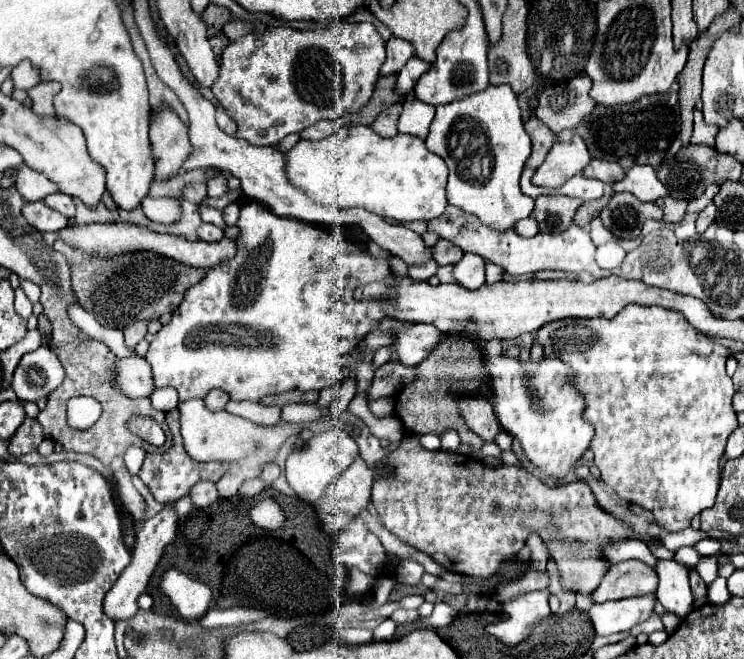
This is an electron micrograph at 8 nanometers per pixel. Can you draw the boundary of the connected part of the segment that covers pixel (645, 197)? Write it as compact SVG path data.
M634 165L622 181L614 183L614 191L628 191L640 201L656 201L668 195L668 189L660 183L650 165Z

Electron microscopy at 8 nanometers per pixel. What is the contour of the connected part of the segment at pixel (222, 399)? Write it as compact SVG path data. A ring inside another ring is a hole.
M212 389L212 391L206 395L204 403L206 403L208 409L216 411L216 409L224 409L224 405L226 405L228 399L230 399L230 397L228 397L226 391L222 391L222 389Z

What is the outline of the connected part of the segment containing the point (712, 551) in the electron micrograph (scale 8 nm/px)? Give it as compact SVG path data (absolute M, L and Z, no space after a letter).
M704 539L696 545L696 549L700 551L700 555L716 555L720 553L720 543L716 539Z

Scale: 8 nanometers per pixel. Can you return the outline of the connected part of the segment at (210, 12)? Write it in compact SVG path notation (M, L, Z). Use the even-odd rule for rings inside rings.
M208 5L208 9L202 13L202 21L206 23L206 29L208 29L208 37L214 37L222 31L224 23L230 21L232 15L228 13L228 9L220 9L216 5Z

